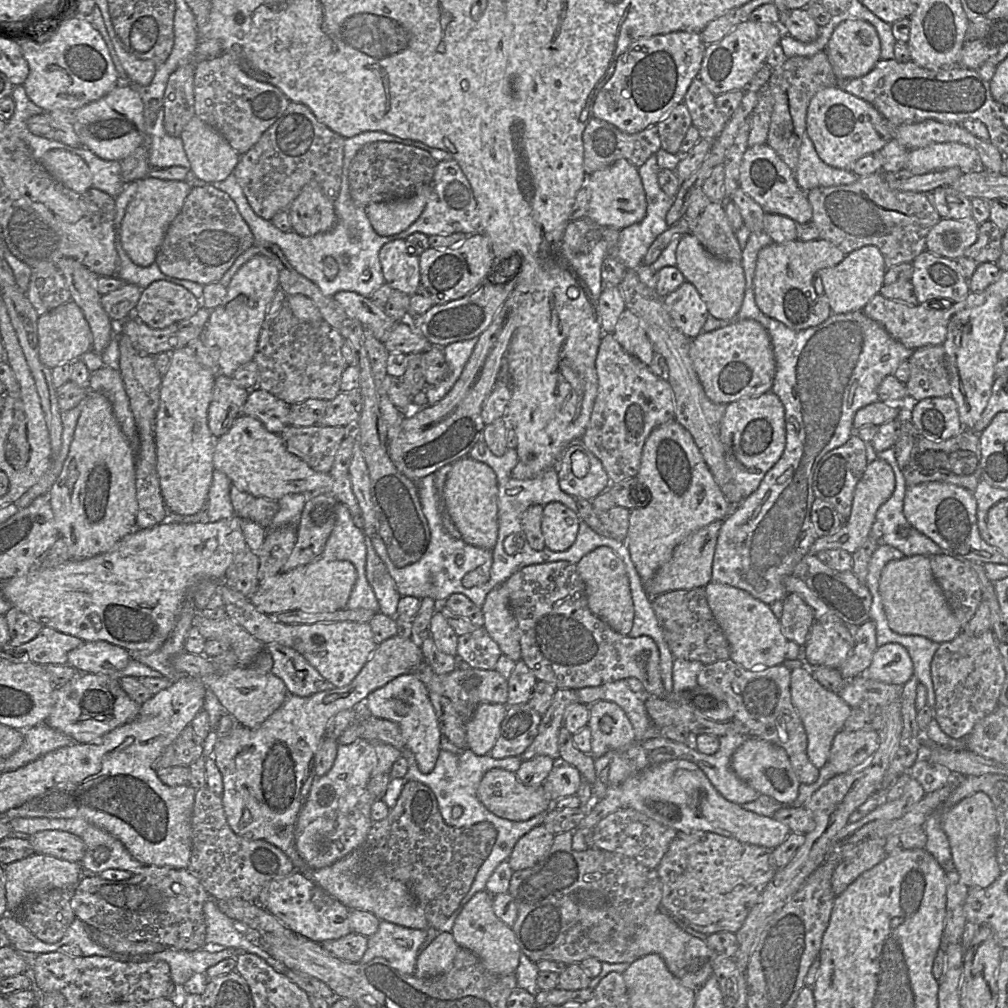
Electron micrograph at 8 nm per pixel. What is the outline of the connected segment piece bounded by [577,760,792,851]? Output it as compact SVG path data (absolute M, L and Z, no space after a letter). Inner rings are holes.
M670 760L628 777L617 786L610 786L604 798L594 800L577 829L592 830L604 817L619 809L632 808L658 823L676 831L714 832L742 843L770 850L780 846L792 832L774 818L745 810L725 799L712 785L705 773L688 760Z

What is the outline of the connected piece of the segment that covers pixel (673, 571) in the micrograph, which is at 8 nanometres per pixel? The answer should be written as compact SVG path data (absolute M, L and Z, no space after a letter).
M722 520L714 521L690 534L673 551L671 558L657 570L652 578L644 582L649 597L657 597L677 590L705 588L712 582L712 567L718 535L723 524Z

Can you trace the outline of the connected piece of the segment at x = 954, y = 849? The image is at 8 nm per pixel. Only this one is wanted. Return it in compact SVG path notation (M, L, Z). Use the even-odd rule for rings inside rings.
M977 792L944 811L941 827L947 835L955 869L962 882L970 887L987 888L1002 874L997 862L998 824L990 797Z

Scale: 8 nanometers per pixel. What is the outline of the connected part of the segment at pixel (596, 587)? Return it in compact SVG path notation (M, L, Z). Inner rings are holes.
M602 546L585 555L576 566L585 584L591 612L617 633L629 635L634 623L635 608L629 577L622 559L613 549Z

